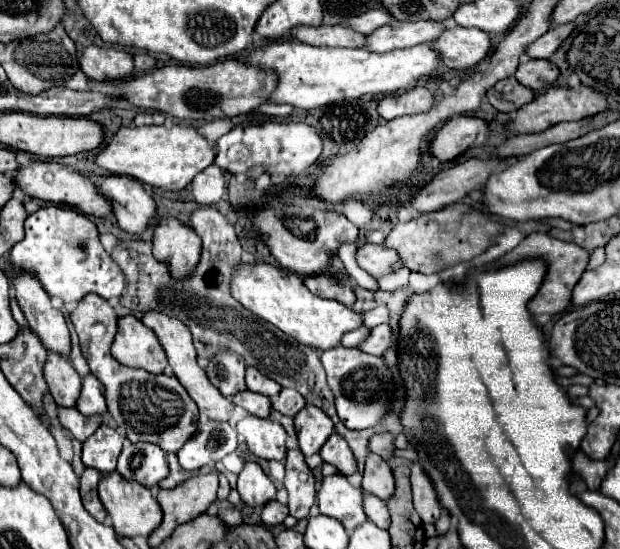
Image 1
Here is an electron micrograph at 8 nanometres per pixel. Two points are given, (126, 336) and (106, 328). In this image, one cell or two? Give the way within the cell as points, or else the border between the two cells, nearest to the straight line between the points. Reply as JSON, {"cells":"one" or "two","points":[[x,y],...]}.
{"cells":"two","points":[[118,319],[118,331],[110,350],[111,355],[121,365],[126,365],[127,367],[145,369],[145,371],[154,374],[163,374],[169,371]]}

